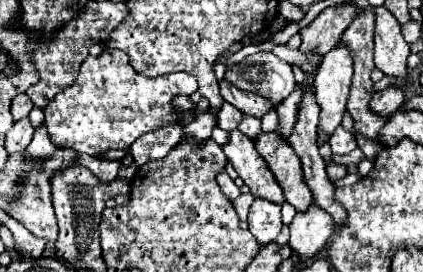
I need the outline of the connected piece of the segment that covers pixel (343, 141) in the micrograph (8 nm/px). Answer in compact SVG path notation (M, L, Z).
M342 125L330 135L330 147L332 147L332 153L338 153L338 155L344 155L344 153L350 153L354 147L356 147L356 139L354 139L354 133L352 131L346 131Z

